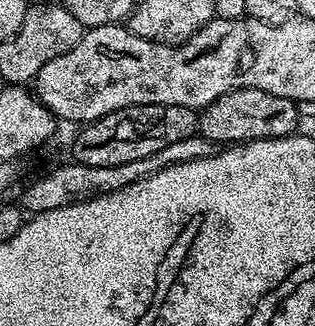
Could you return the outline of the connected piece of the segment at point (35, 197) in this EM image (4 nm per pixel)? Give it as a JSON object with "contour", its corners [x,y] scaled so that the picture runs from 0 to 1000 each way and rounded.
{"contour":[[[625,408],[597,417],[597,429],[559,429],[559,442],[533,442],[533,454],[508,454],[508,466],[483,466],[483,479],[457,479],[457,491],[419,491],[419,503],[305,515],[292,503],[254,503],[222,491],[213,494],[213,509],[184,509],[95,561],[70,595],[63,629],[95,663],[165,650],[232,620],[270,620],[302,595],[352,595],[381,577],[406,577],[406,564],[432,564],[432,552],[467,546],[473,534],[508,528],[546,503],[597,503],[597,491],[635,491],[683,469],[683,439],[663,436],[657,423]]]}

